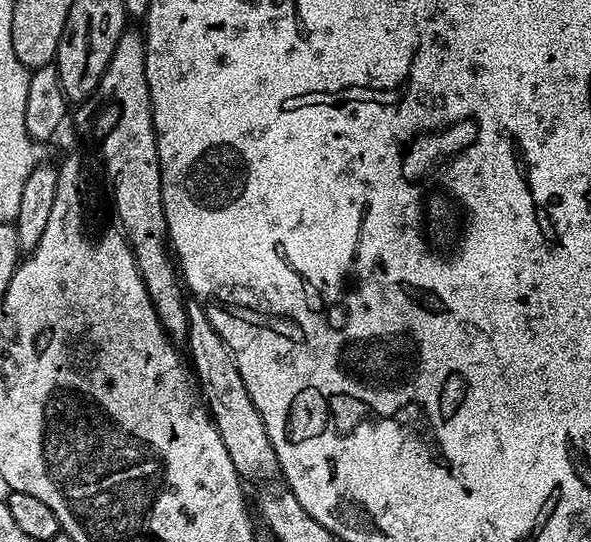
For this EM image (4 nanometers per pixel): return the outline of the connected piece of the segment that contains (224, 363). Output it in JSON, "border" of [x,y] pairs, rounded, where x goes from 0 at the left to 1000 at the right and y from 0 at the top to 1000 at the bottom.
{"border":[[[333,557],[316,563],[313,633],[323,648],[320,672],[340,718],[347,751],[357,777],[364,780],[367,801],[374,801],[374,815],[381,815],[381,830],[387,830],[387,845],[394,845],[394,860],[403,867],[406,880],[445,886],[438,889],[464,887],[474,876],[472,854],[462,830],[462,815],[455,815],[448,779],[442,779],[442,764],[435,749],[428,749],[421,720],[415,720],[415,697],[408,697],[408,683],[401,683],[401,668],[387,638],[374,624],[374,616],[360,609],[347,572]]]}

